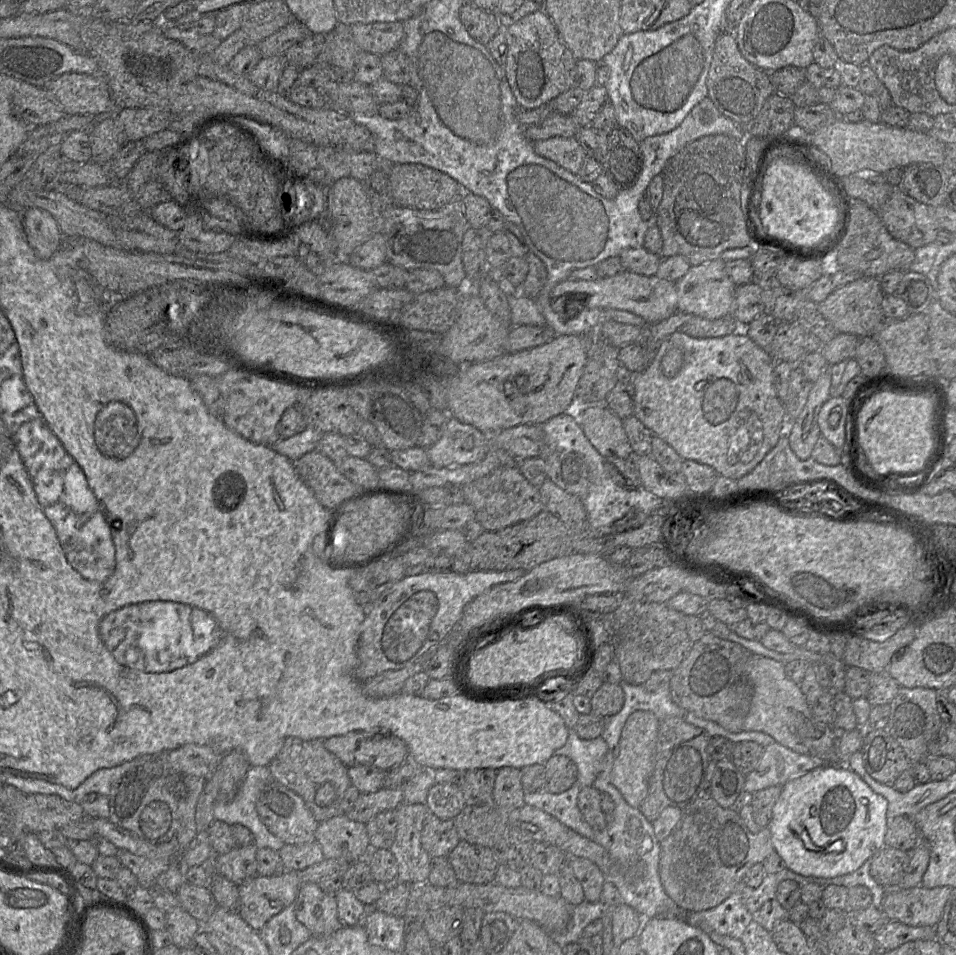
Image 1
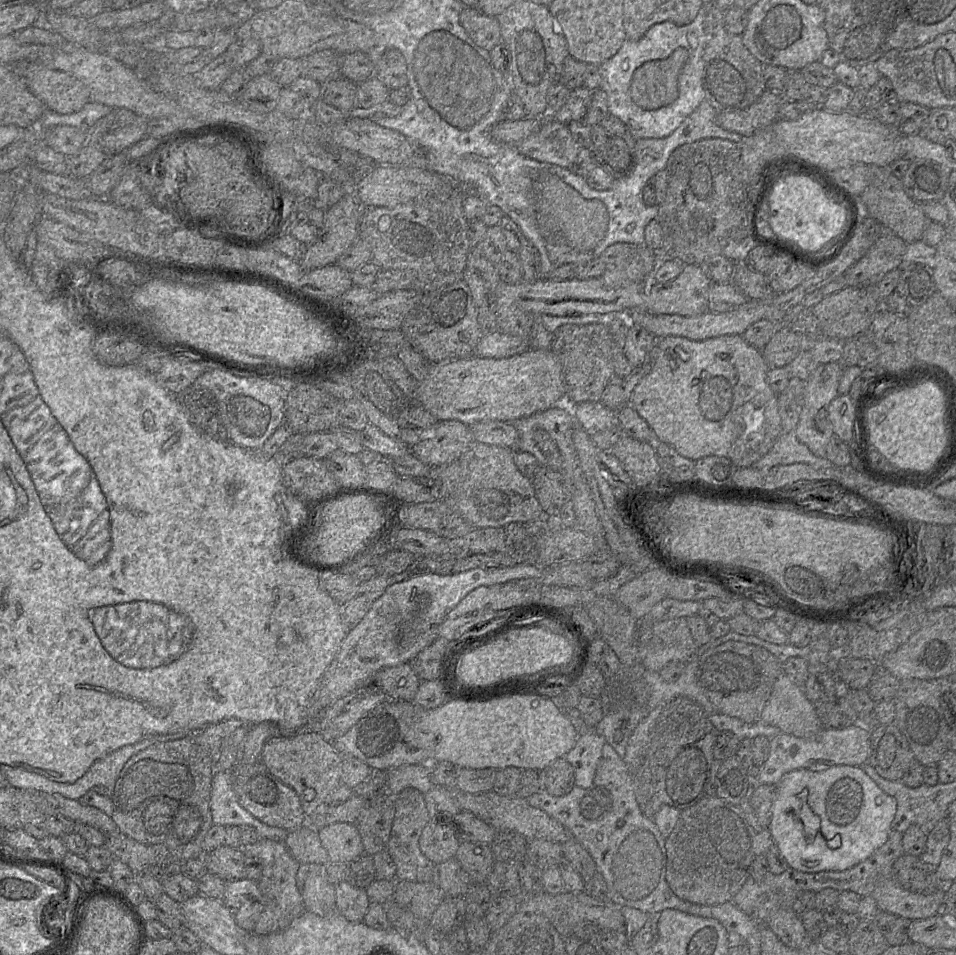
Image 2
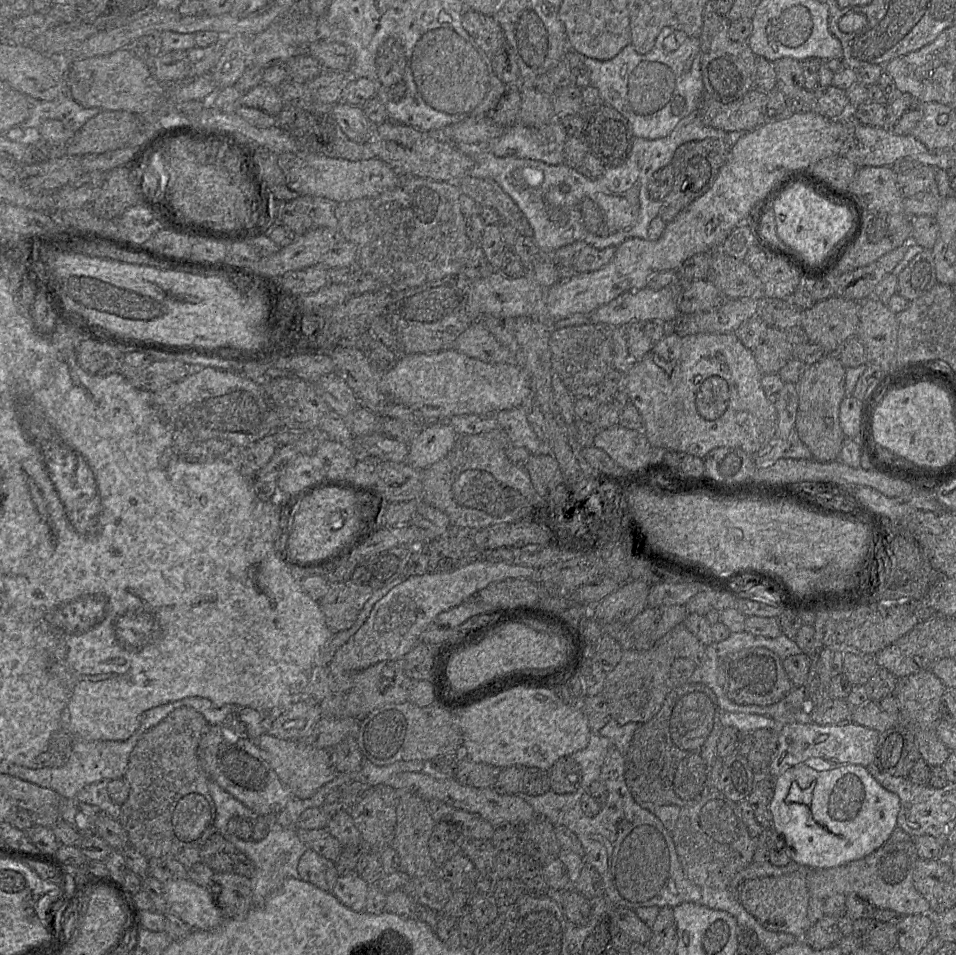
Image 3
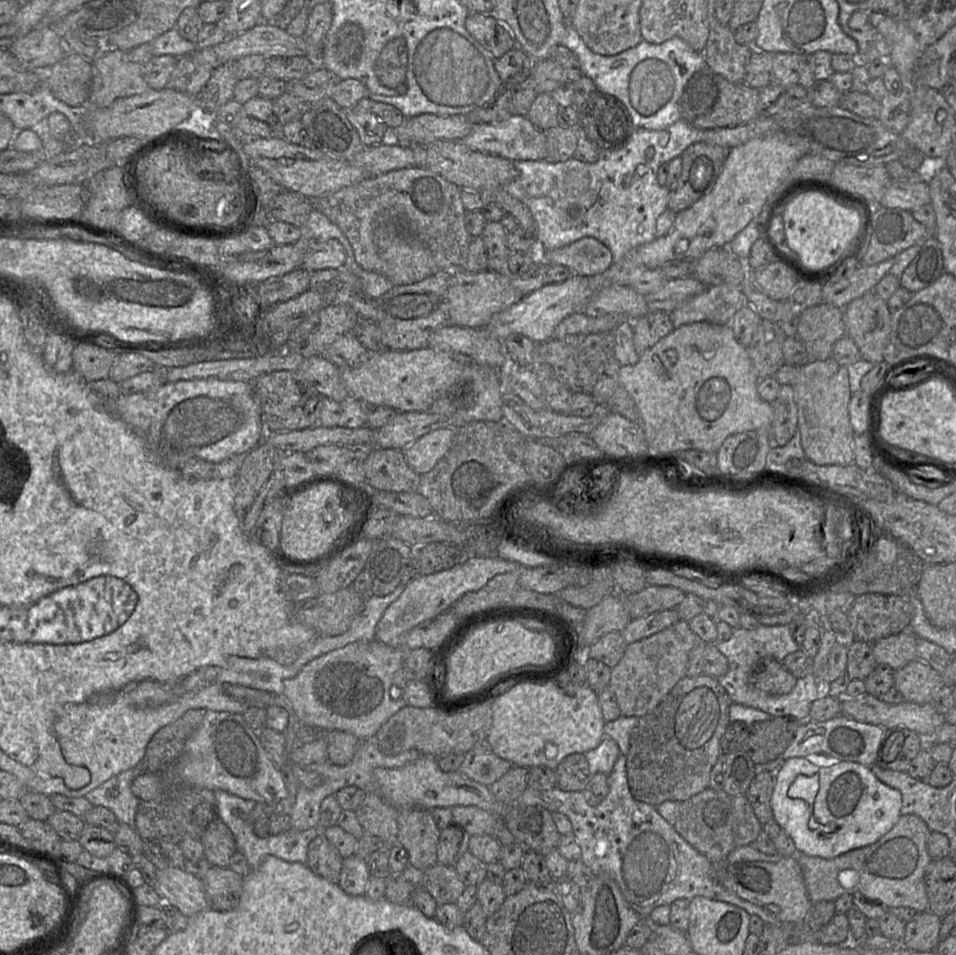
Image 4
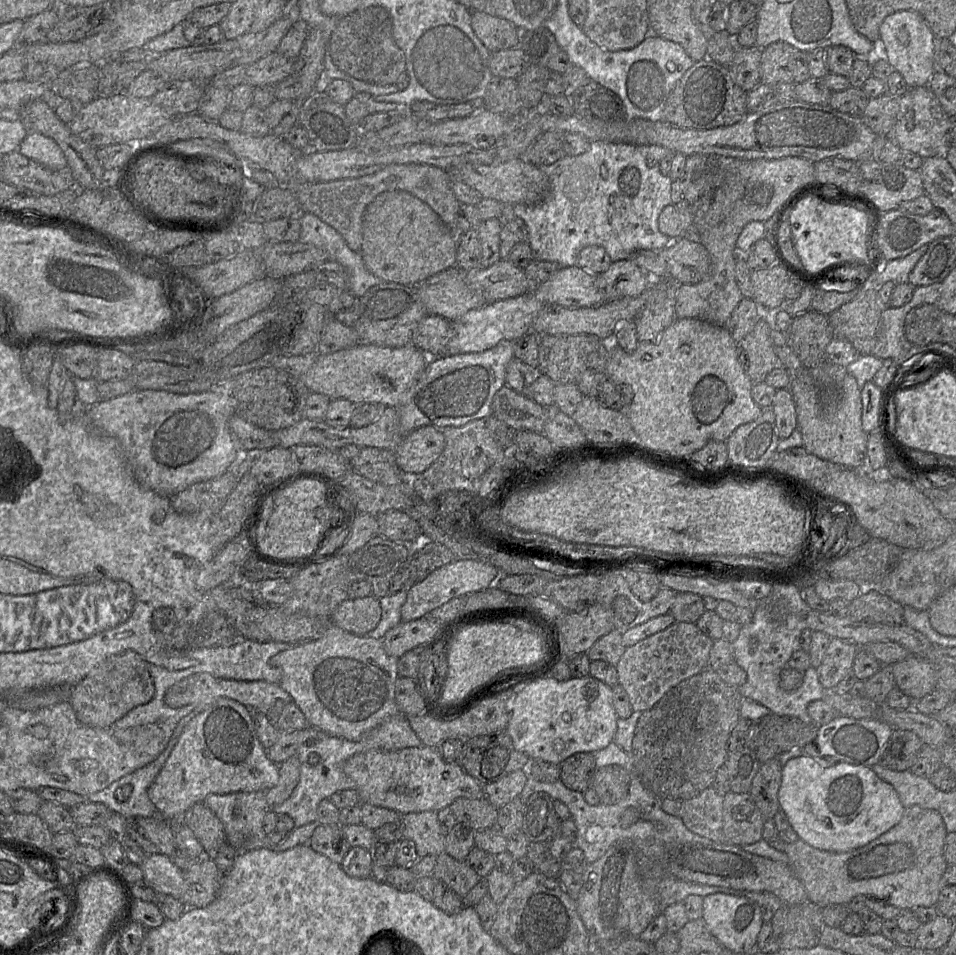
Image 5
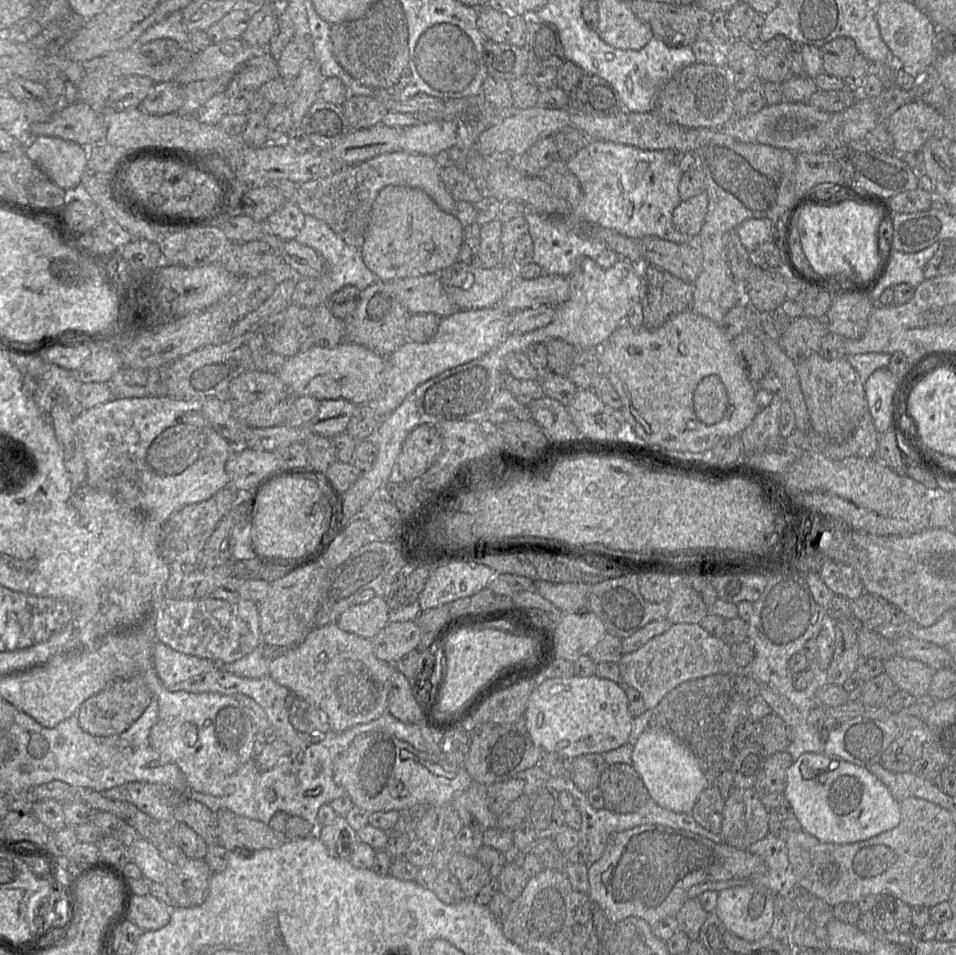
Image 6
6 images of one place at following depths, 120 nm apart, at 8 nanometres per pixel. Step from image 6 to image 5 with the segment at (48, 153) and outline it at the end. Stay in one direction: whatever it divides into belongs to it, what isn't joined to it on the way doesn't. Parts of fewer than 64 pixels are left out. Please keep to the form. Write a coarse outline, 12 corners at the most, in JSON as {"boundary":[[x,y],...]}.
{"boundary":[[28,134],[17,151],[53,170],[68,167],[53,139]]}

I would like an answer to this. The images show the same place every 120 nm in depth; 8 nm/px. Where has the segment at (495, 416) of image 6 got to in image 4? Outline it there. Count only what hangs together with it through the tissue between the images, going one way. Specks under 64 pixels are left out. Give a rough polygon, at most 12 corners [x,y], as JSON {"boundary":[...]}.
{"boundary":[[511,390],[502,395],[502,418],[525,439],[591,434],[610,413],[590,417],[536,411]]}

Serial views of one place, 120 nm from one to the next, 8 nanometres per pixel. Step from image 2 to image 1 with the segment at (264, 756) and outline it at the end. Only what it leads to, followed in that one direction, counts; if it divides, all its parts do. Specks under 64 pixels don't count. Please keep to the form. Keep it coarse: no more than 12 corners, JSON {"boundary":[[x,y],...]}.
{"boundary":[[288,737],[268,766],[318,823],[341,815],[348,767]]}

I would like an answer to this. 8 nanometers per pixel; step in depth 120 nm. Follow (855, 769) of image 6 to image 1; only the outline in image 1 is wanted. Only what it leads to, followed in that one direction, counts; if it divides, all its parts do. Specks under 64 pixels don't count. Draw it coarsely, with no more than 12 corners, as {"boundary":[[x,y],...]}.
{"boundary":[[846,765],[782,786],[786,868],[834,878],[885,847],[887,800]]}

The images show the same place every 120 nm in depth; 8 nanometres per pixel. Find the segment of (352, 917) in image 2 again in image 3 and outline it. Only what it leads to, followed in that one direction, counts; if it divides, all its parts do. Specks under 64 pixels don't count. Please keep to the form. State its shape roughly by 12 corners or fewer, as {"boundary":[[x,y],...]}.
{"boundary":[[356,872],[338,876],[331,893],[363,912],[369,885]]}

